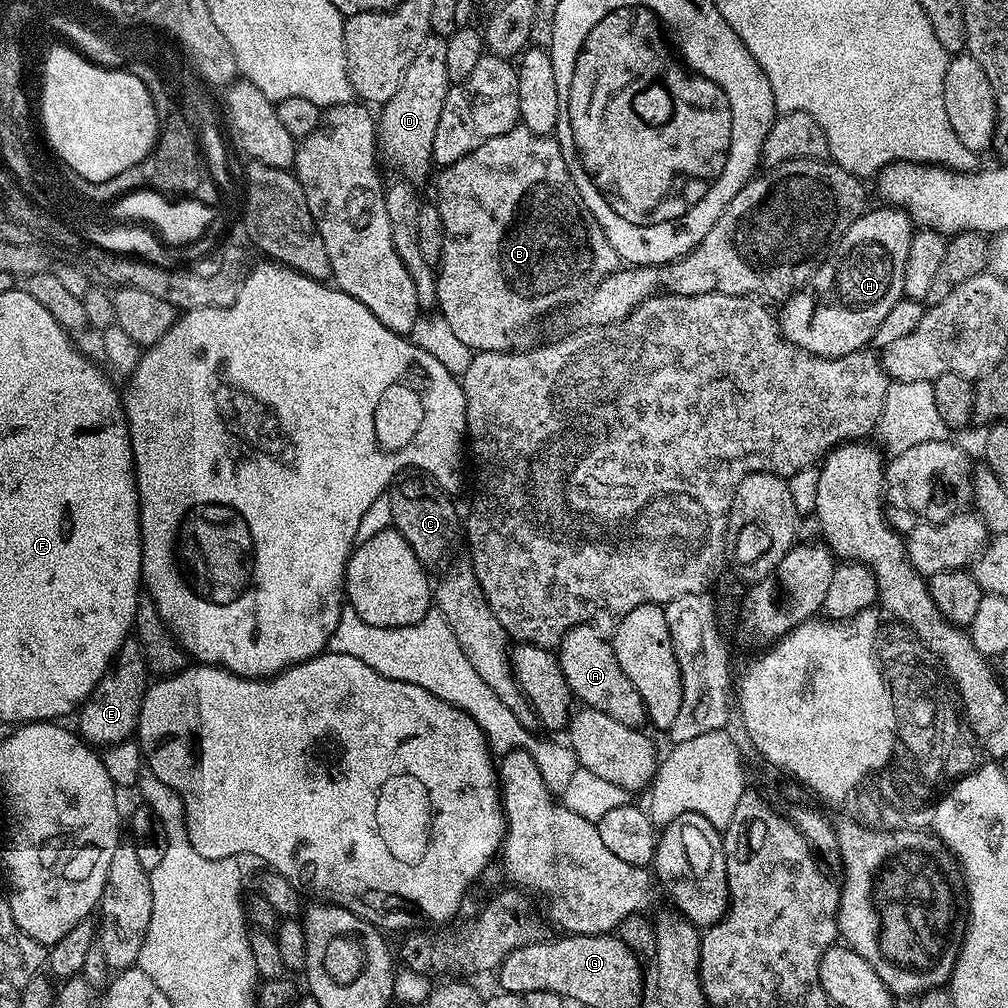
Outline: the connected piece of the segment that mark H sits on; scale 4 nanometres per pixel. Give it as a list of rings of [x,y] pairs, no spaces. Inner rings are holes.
[[[879,206],[873,210],[865,211],[863,216],[859,216],[855,222],[850,226],[850,230],[846,230],[846,234],[835,245],[836,253],[829,255],[823,264],[816,267],[812,277],[807,280],[804,287],[793,292],[788,297],[784,308],[778,312],[778,323],[780,325],[780,332],[783,334],[785,340],[791,342],[794,346],[798,346],[802,350],[806,350],[815,356],[845,356],[851,352],[858,352],[867,349],[874,338],[874,330],[878,330],[878,325],[886,319],[886,314],[890,314],[890,309],[894,307],[904,296],[904,287],[902,286],[902,274],[906,274],[906,254],[910,250],[910,238],[914,231],[912,220],[908,217],[908,213],[901,210],[901,208],[893,208],[891,206]]]

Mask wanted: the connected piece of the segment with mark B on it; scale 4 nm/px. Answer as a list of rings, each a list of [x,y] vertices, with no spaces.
[[[517,126],[498,138],[490,138],[490,142],[482,142],[478,150],[466,154],[458,162],[441,167],[439,171],[435,199],[442,214],[444,253],[436,272],[436,308],[447,325],[454,330],[455,337],[464,342],[473,353],[502,352],[511,349],[512,339],[515,338],[519,328],[526,327],[531,320],[538,319],[543,312],[548,312],[559,304],[568,304],[571,300],[582,299],[591,288],[593,291],[611,272],[621,267],[620,255],[616,253],[614,246],[610,246],[602,226],[598,226],[594,214],[590,214],[586,202],[580,197],[580,192],[572,181],[570,170],[562,158],[560,143],[552,136],[536,136],[529,128]]]

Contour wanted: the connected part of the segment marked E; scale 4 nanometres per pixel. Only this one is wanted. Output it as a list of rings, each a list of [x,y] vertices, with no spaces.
[[[135,638],[125,640],[116,652],[108,673],[94,686],[94,690],[87,700],[80,705],[80,728],[78,732],[87,743],[93,746],[115,746],[123,744],[125,740],[133,739],[136,725],[140,722],[140,711],[144,695],[150,687],[150,673],[148,663],[144,658],[144,651],[140,649],[140,641]]]

